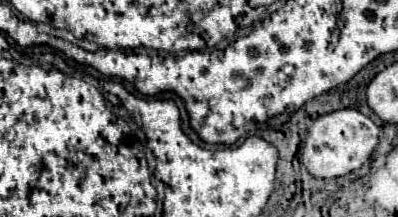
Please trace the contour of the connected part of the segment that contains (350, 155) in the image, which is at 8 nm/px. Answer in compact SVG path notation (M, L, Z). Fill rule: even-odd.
M354 108L330 112L314 120L312 130L308 132L302 148L302 164L314 178L344 176L352 170L358 170L364 162L370 160L370 154L378 144L378 134L380 128L368 116L360 114Z

